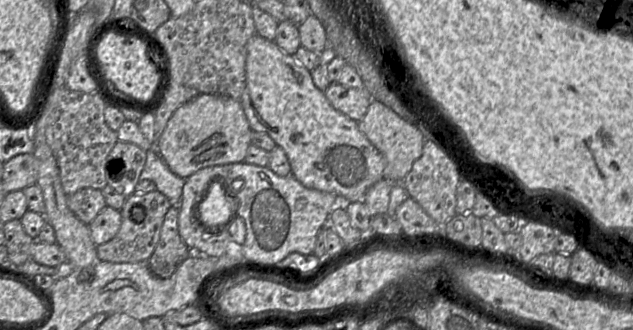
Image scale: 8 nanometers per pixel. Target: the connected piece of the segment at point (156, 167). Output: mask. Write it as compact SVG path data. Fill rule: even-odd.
M156 141L155 144L152 144L152 148L146 151L146 163L139 177L139 181L143 180L154 182L156 190L165 195L171 206L179 211L186 179L180 178L170 171L156 152Z

